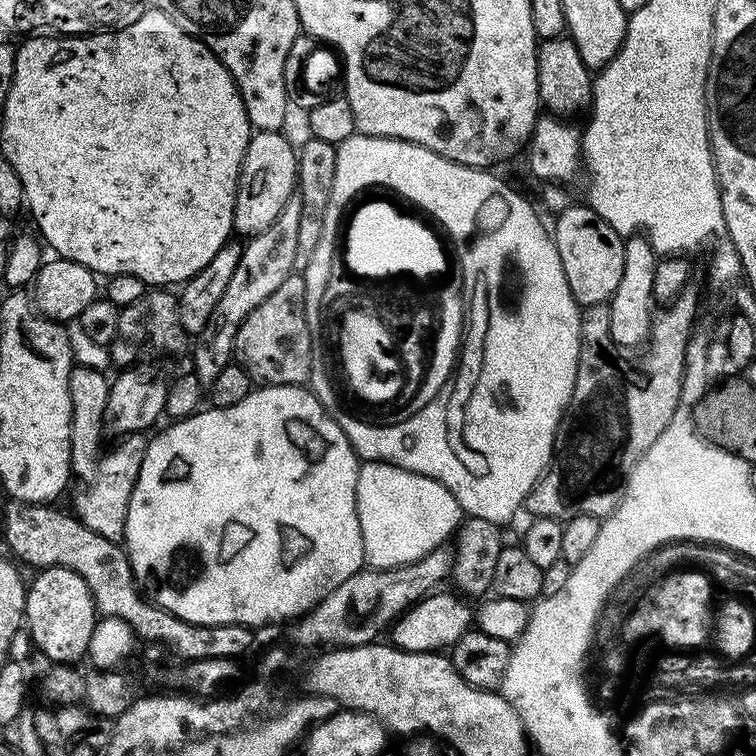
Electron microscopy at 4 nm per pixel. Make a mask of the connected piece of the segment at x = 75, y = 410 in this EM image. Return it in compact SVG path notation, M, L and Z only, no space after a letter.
M75 365L70 374L72 463L76 466L88 464L80 472L88 485L77 494L74 512L81 522L94 530L94 534L102 534L102 538L120 542L124 538L128 503L139 477L144 452L148 449L148 440L140 434L123 437L117 448L110 449L101 460L96 460L100 452L100 435L106 432L104 412L110 383L106 376L99 370L79 365Z

